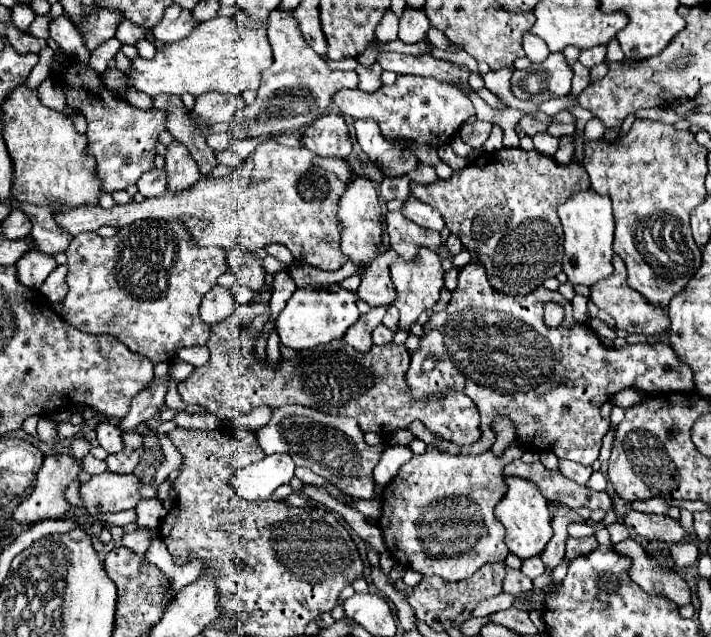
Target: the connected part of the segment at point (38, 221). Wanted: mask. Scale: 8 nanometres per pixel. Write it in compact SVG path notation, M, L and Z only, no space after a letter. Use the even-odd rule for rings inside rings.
M23 205L25 213L29 215L33 229L31 237L35 239L35 245L41 253L47 255L57 255L65 253L69 247L69 241L73 239L69 233L65 233L53 219L51 211L47 207L35 207L35 205Z

